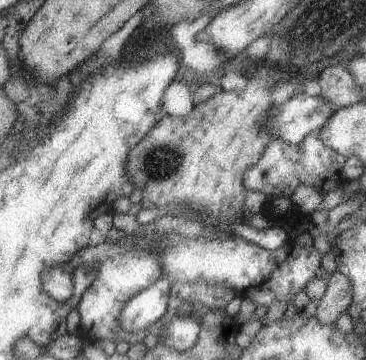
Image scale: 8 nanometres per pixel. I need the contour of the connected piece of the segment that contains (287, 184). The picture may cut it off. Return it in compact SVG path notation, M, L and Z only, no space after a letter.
M310 134L299 144L291 144L280 137L275 137L265 149L262 159L250 169L245 177L245 186L252 191L264 193L270 199L290 198L294 189L300 185L315 187L321 197L343 185L344 177L342 166L345 157L335 149L326 145L319 134Z

